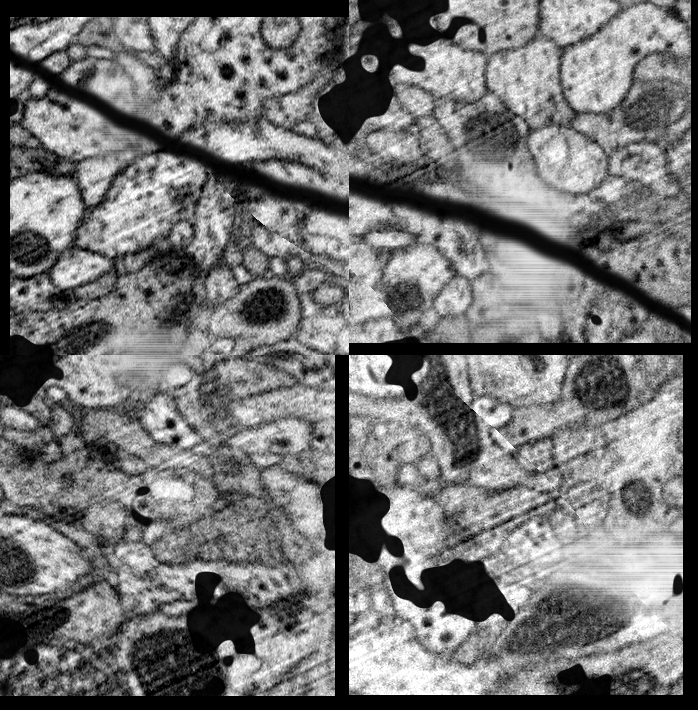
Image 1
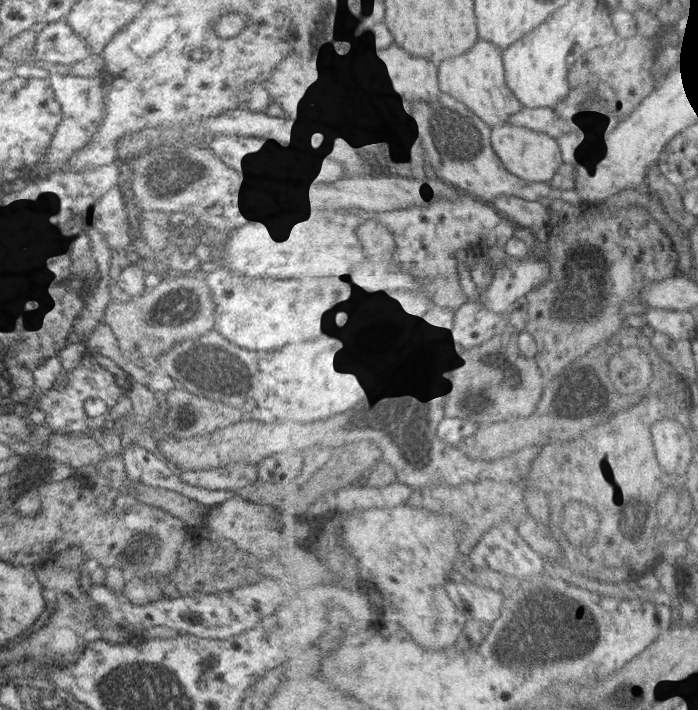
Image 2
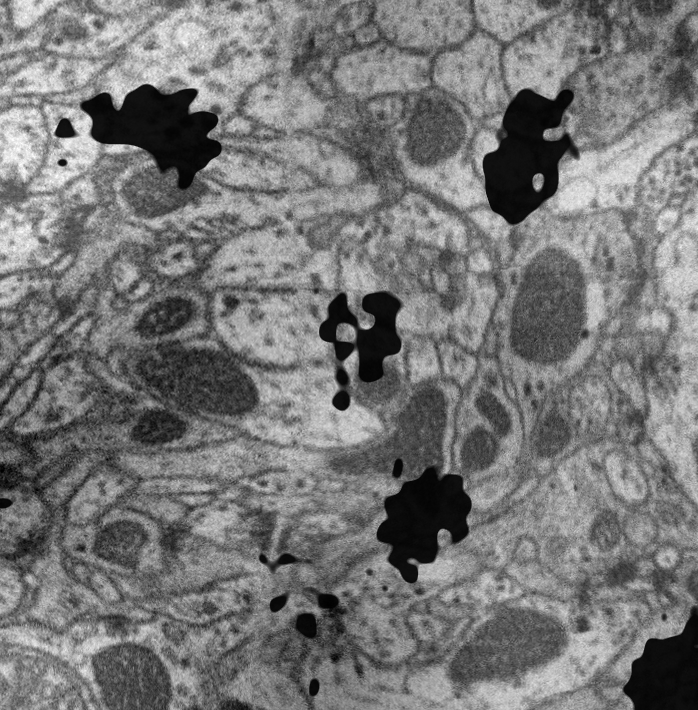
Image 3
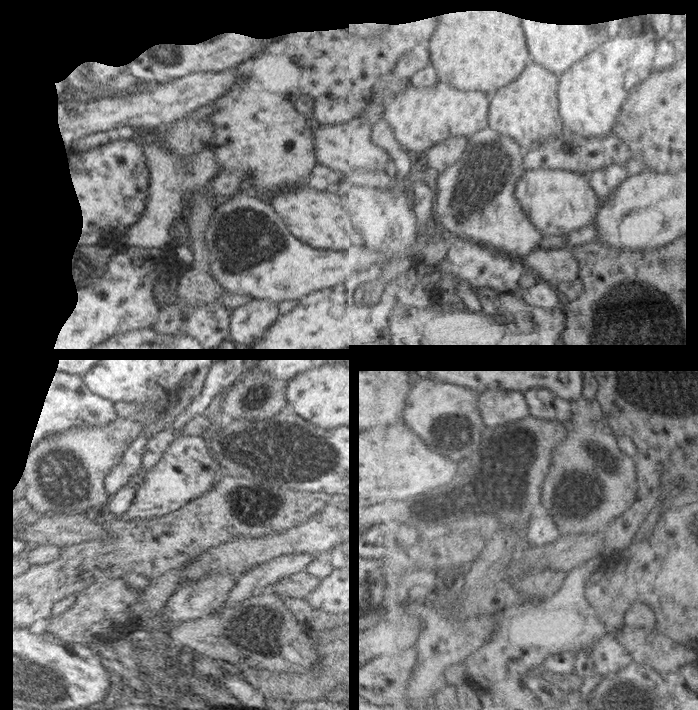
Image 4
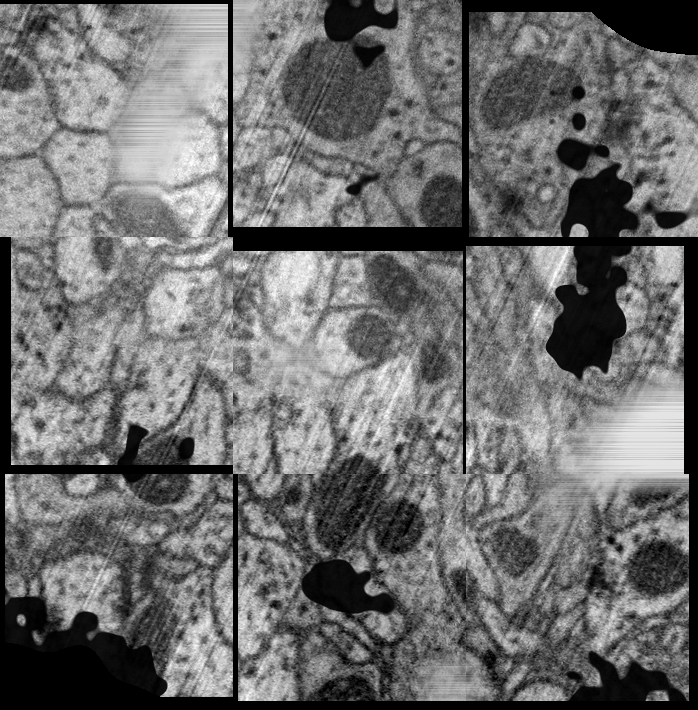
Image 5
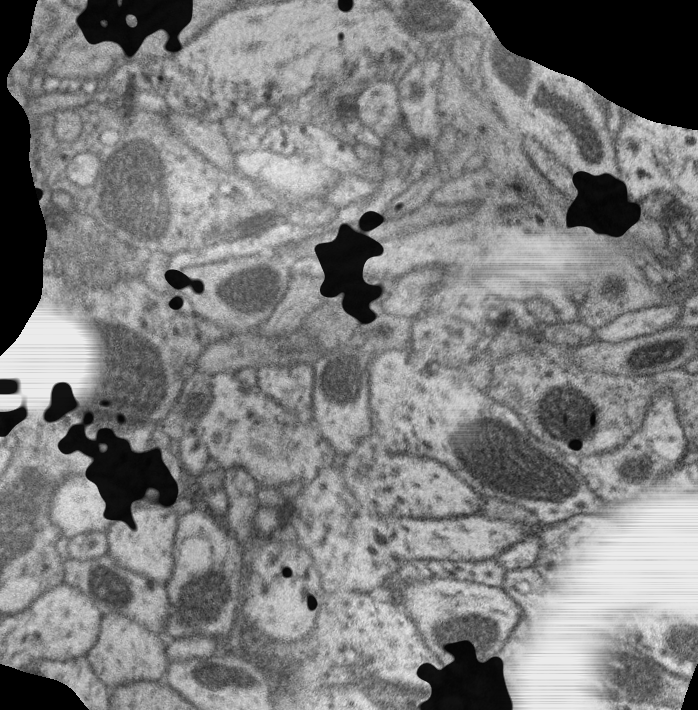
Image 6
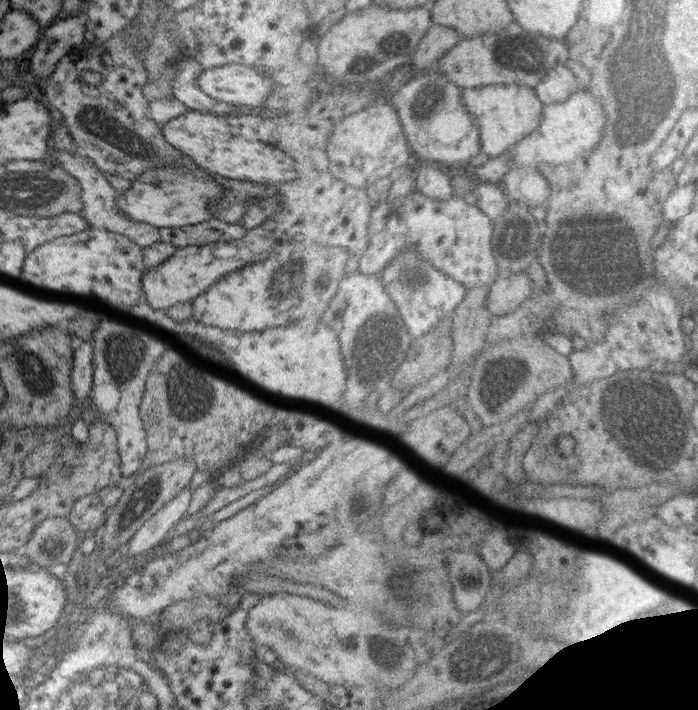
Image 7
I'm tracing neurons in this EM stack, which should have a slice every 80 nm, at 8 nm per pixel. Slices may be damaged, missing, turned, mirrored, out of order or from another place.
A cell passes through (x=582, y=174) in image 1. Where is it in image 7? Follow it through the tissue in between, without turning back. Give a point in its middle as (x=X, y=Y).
(x=507, y=113)

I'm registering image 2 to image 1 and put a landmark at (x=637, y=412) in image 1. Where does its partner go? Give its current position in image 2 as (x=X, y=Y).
(x=621, y=418)

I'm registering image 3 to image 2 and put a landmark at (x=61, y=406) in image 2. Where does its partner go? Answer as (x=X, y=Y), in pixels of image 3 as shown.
(x=16, y=417)

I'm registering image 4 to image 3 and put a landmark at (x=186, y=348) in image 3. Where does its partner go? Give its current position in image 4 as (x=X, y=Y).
(x=274, y=427)

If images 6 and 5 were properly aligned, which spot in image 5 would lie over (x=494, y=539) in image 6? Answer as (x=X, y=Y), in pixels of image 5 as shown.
(x=265, y=492)

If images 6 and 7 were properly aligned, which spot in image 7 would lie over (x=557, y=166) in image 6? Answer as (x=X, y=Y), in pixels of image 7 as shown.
(x=305, y=593)

